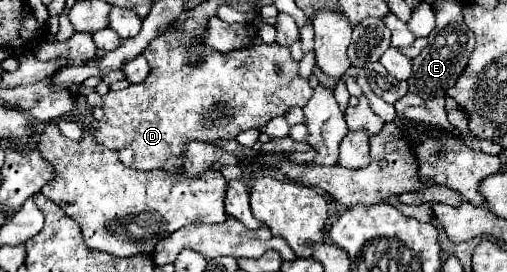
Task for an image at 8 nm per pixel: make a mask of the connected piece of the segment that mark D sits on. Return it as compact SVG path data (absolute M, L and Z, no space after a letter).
M171 28L163 32L161 38L155 38L143 52L151 66L149 76L139 84L131 84L125 90L117 90L103 96L105 118L97 122L95 138L103 146L117 150L125 166L137 170L161 168L167 172L177 172L181 170L181 154L185 150L185 142L191 140L213 142L219 138L231 140L249 128L263 130L269 124L269 120L287 114L287 110L295 106L303 108L311 98L313 90L309 82L299 76L299 62L291 58L287 46L281 46L277 42L265 44L261 36L255 36L253 42L245 48L231 50L227 54L205 50L203 56L195 60L195 64L189 64L187 52L197 46L205 48L203 44L193 42L183 30Z

